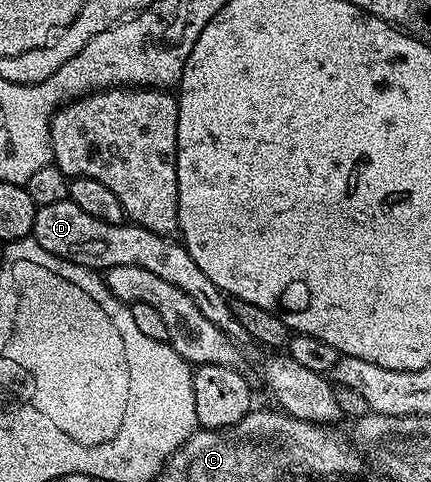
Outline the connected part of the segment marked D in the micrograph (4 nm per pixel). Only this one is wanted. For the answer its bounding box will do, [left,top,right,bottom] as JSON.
[32,199,239,335]

